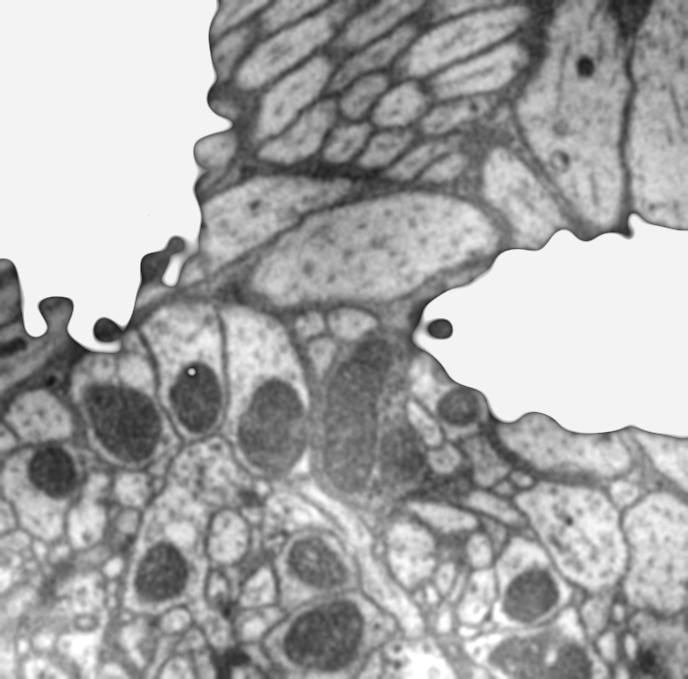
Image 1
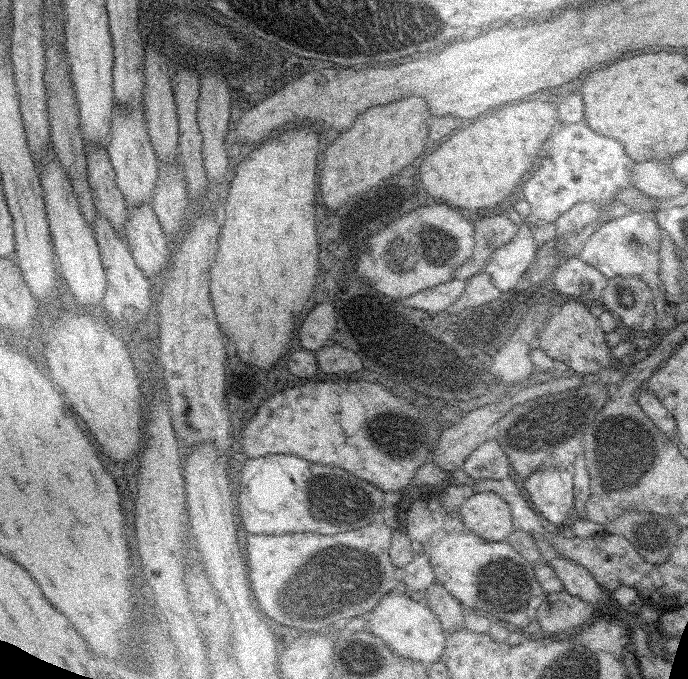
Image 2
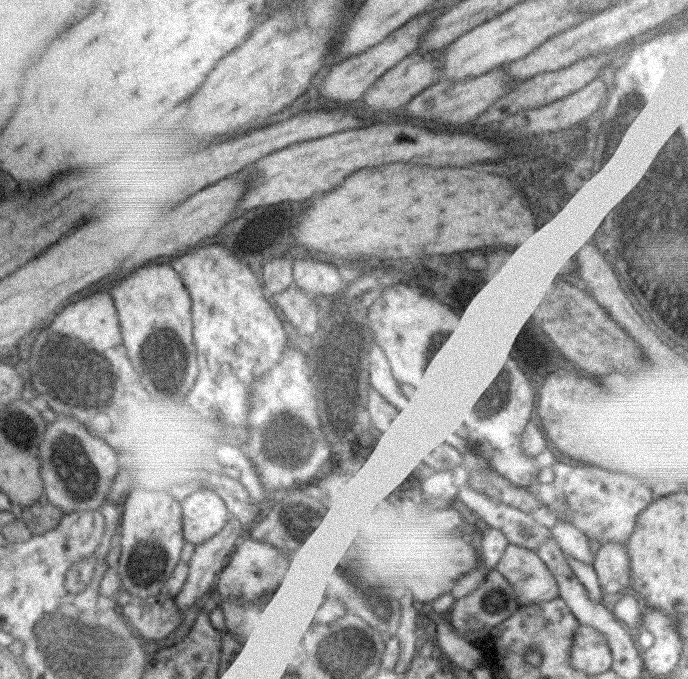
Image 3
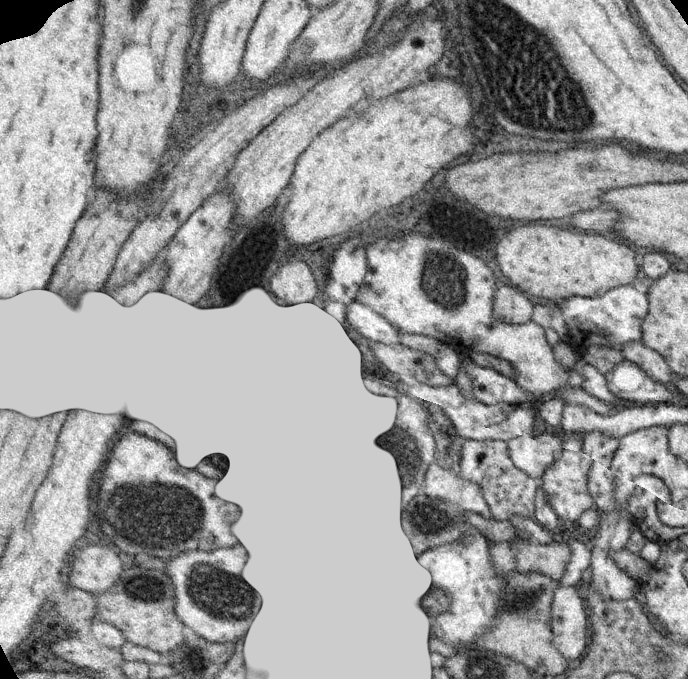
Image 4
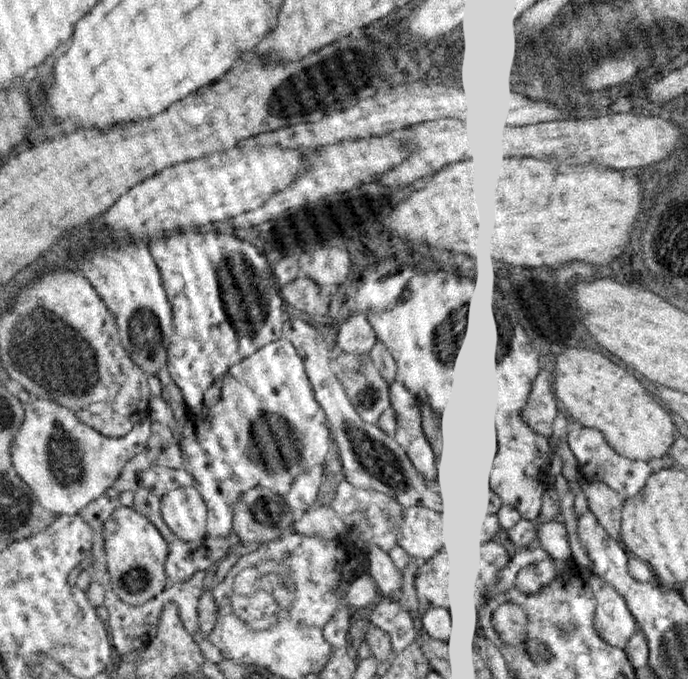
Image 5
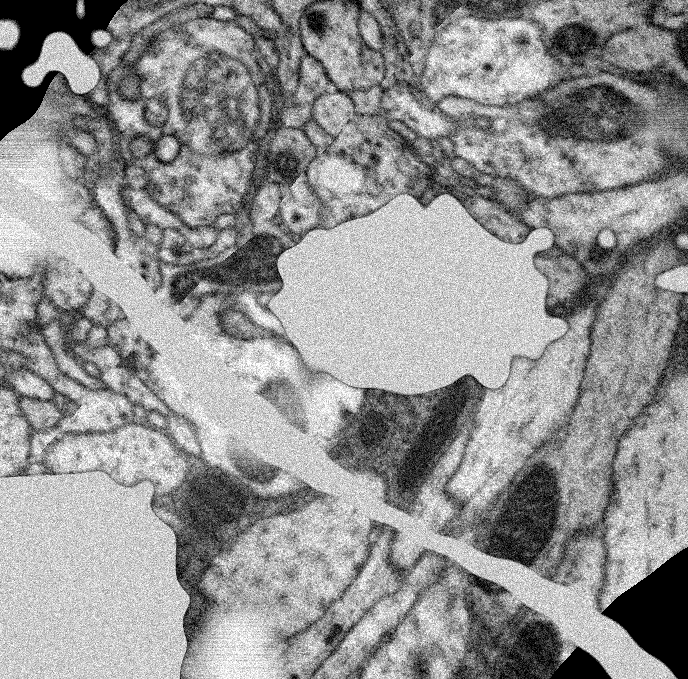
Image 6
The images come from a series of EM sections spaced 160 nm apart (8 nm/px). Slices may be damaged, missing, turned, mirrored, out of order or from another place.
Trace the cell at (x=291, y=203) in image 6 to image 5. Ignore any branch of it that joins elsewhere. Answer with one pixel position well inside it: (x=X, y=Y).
(x=305, y=493)

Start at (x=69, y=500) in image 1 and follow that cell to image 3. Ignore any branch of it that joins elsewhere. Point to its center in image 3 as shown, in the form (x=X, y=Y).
(x=8, y=440)

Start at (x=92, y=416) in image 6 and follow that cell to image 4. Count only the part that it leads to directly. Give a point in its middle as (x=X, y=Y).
(x=618, y=317)

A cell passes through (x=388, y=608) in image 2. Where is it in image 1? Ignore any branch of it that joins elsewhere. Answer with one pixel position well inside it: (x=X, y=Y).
(x=88, y=524)

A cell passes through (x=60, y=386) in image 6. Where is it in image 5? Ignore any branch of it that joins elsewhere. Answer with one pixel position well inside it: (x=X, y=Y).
(x=563, y=615)

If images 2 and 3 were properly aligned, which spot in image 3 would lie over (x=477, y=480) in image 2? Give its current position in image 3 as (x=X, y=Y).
(x=240, y=501)

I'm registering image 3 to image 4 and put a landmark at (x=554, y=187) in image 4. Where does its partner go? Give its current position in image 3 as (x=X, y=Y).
(x=632, y=352)

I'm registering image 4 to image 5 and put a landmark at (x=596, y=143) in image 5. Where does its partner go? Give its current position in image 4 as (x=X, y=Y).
(x=411, y=45)

